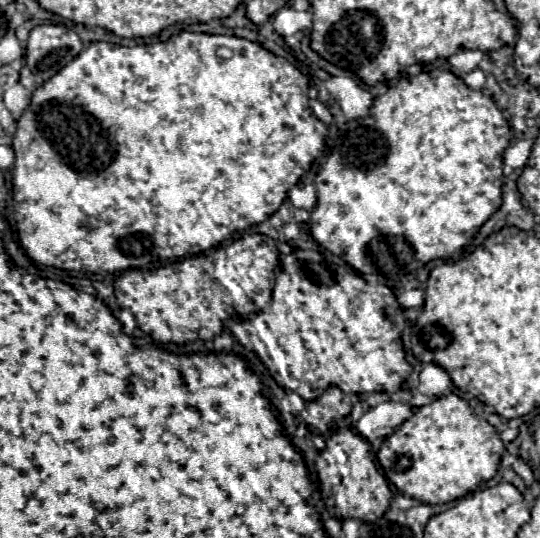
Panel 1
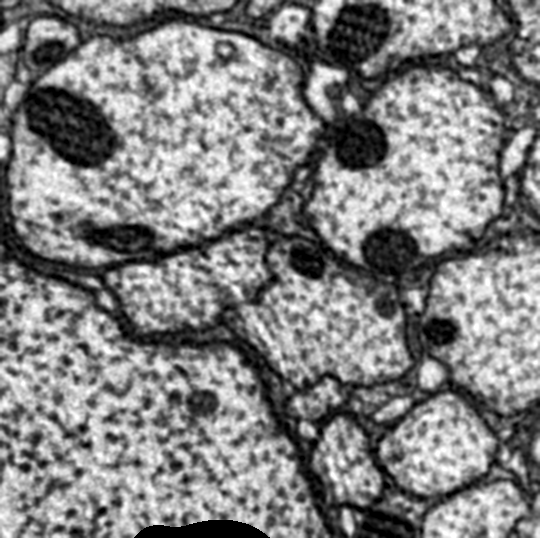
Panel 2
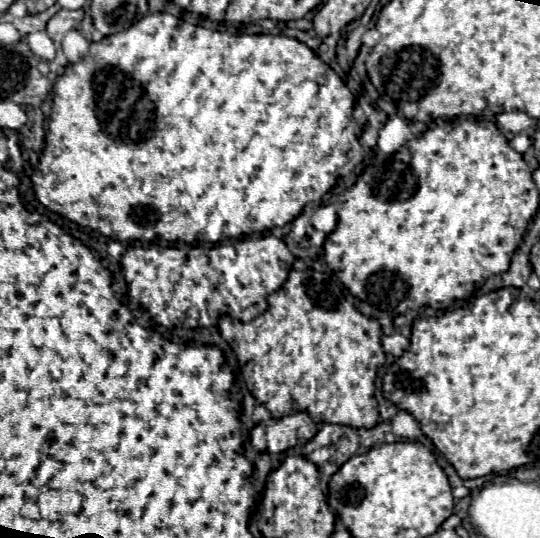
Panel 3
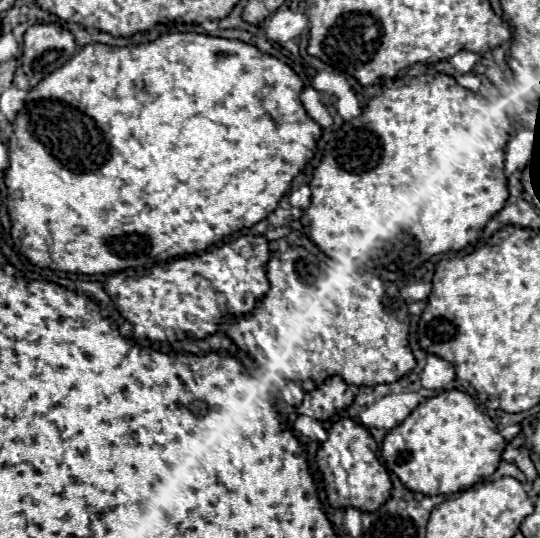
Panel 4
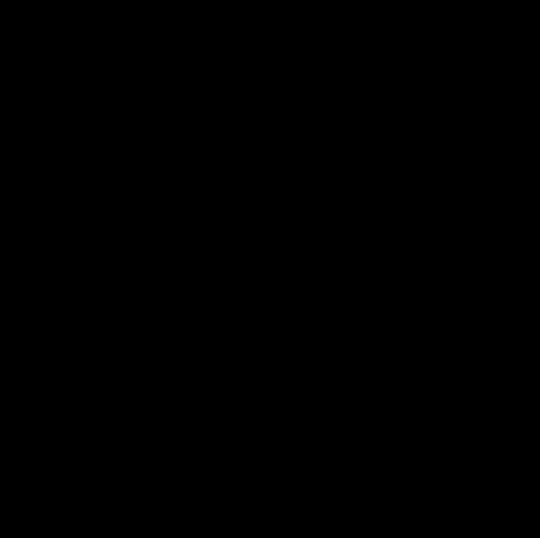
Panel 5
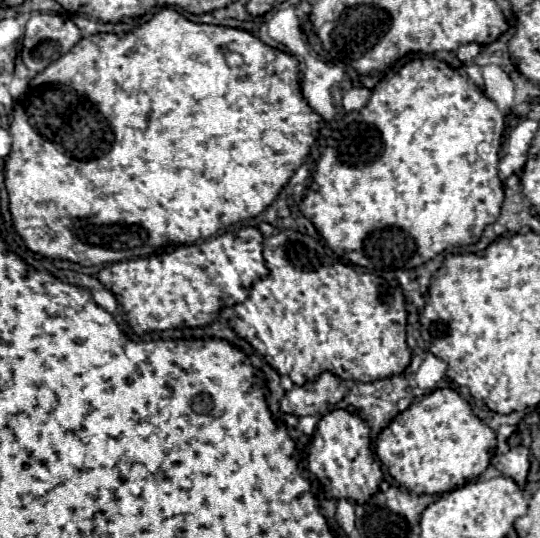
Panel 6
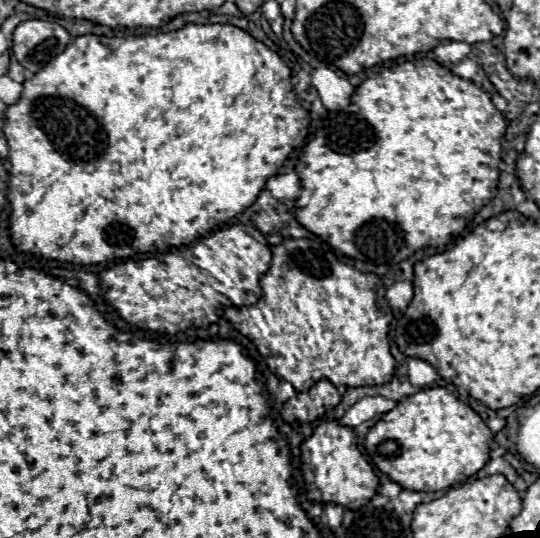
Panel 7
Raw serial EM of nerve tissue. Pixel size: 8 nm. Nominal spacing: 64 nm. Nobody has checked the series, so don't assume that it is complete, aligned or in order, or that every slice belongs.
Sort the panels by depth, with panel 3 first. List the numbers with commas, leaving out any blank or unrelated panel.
3, 7, 1, 4, 2, 6

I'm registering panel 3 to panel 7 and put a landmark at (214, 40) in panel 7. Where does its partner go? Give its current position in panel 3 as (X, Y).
(279, 49)

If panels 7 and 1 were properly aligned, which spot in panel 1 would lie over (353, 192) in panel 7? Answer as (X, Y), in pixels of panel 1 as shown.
(365, 211)

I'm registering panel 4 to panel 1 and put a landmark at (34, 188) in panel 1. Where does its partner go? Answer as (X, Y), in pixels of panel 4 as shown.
(30, 192)

